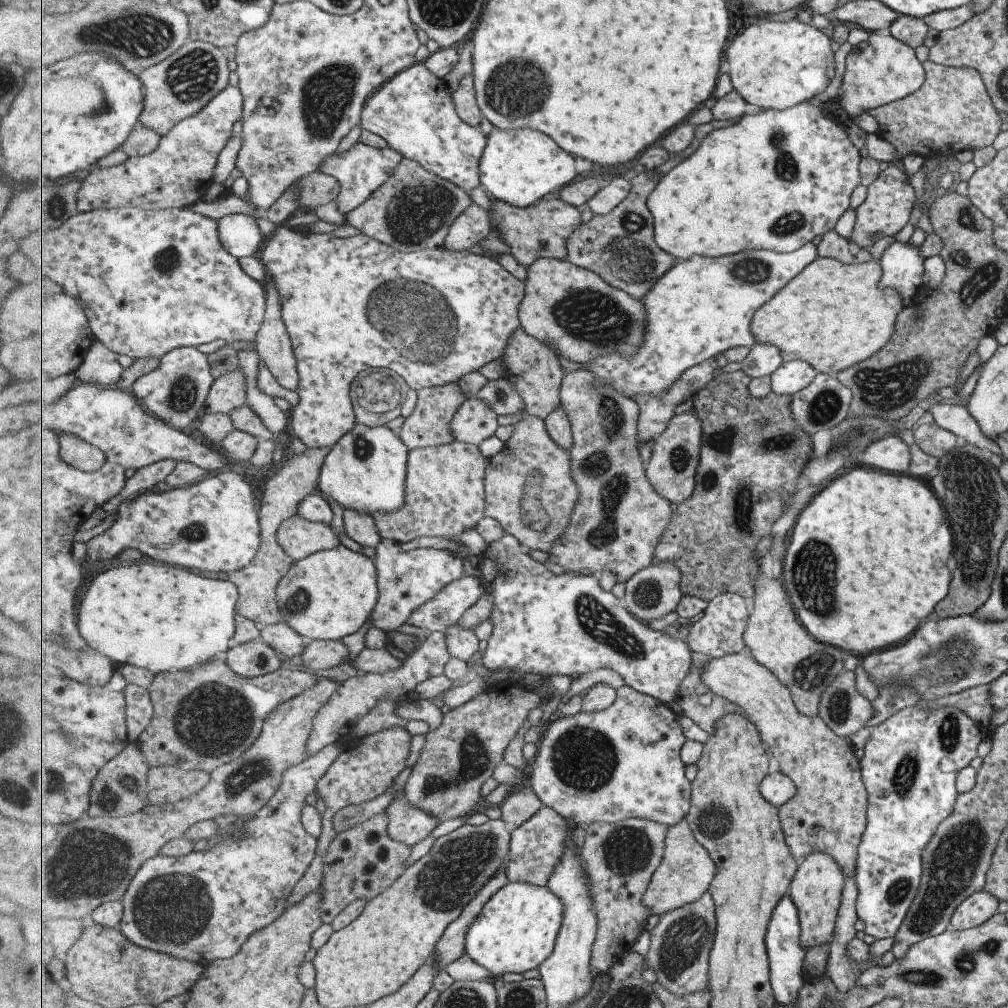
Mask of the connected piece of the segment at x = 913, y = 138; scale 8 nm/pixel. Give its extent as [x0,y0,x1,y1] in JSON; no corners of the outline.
[865,60,1004,160]

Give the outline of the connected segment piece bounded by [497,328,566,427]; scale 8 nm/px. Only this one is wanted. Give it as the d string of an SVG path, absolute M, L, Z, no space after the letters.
M519 328L517 332L513 332L513 336L507 342L507 351L501 358L503 358L503 364L507 366L504 378L511 381L511 384L518 389L519 396L525 402L525 410L517 416L515 414L513 416L498 415L499 426L512 425L516 427L521 420L525 420L528 416L535 416L546 421L562 405L562 384L566 375L559 356L546 344L535 340L527 335L523 328Z

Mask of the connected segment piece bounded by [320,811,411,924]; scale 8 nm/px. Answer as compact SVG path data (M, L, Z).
M383 811L361 825L339 833L331 844L327 852L325 880L320 887L325 896L321 904L323 923L332 924L347 906L357 900L377 898L405 872L411 848L389 836L389 819L389 814Z

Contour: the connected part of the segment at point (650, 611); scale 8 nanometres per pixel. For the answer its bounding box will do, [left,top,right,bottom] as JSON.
[624,560,685,622]

